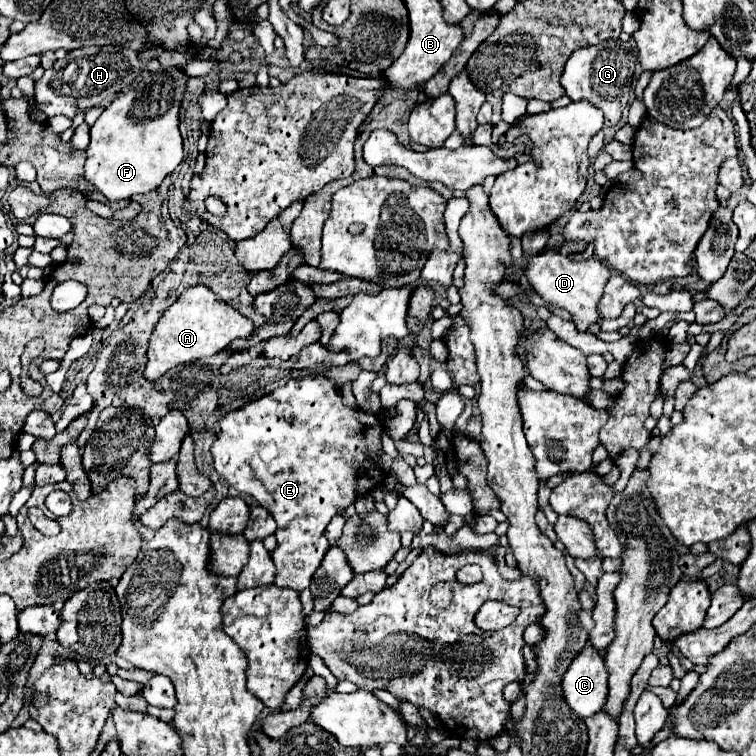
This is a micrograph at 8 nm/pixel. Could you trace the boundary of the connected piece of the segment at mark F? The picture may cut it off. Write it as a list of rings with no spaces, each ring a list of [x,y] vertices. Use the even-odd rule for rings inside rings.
[[[170,68],[166,72],[144,72],[140,82],[126,94],[118,96],[96,120],[90,128],[90,146],[86,150],[86,164],[84,164],[84,178],[102,192],[108,200],[128,200],[134,194],[146,194],[156,190],[162,180],[174,172],[174,168],[182,162],[182,136],[178,130],[178,110],[180,100],[186,88],[188,76],[182,74],[178,68]]]

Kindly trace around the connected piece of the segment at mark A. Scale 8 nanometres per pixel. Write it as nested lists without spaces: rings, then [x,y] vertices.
[[[192,286],[162,314],[162,318],[154,326],[146,350],[148,362],[144,368],[144,378],[158,380],[162,374],[178,364],[214,356],[232,340],[248,338],[252,330],[252,322],[230,308],[226,302],[218,300],[212,290],[208,290],[206,286]]]

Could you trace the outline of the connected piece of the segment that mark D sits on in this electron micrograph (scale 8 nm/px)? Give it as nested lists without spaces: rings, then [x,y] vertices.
[[[552,246],[538,256],[530,256],[524,274],[532,290],[538,292],[538,296],[542,296],[552,306],[568,310],[574,316],[578,332],[586,332],[590,324],[598,322],[600,316],[596,312],[596,304],[602,298],[604,284],[612,276],[612,270],[606,264],[602,264],[596,256],[586,260],[570,260],[568,256],[562,256],[556,246]]]

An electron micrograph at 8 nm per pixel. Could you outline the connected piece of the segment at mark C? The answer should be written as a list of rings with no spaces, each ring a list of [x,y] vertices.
[[[586,644],[586,648],[572,660],[562,680],[564,698],[568,706],[580,716],[588,718],[602,710],[608,692],[608,672],[602,654]]]

